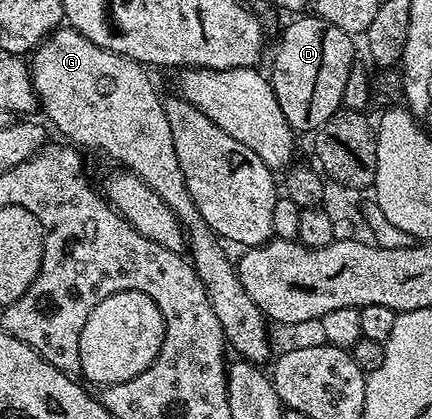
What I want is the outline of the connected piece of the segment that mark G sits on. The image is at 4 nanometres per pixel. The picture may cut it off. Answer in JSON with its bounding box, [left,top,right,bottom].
[30,26,273,366]

